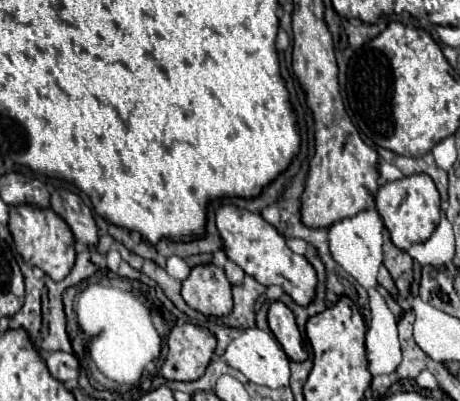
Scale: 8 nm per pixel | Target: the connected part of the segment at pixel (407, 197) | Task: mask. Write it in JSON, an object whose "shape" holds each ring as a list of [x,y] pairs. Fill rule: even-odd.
{"shape":[[[409,175],[399,181],[385,183],[383,187],[379,187],[379,191],[375,195],[377,211],[391,235],[391,241],[401,251],[409,251],[411,245],[427,241],[431,237],[433,229],[437,227],[437,221],[441,219],[439,203],[441,203],[441,199],[439,199],[437,187],[433,183],[433,179],[425,177],[425,175]]]}

